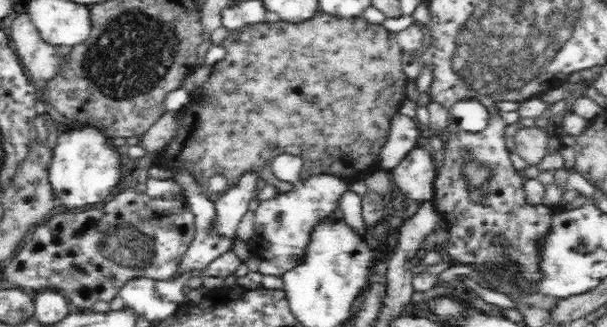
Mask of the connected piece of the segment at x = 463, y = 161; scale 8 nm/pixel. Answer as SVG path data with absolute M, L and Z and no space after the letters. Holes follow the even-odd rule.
M453 120L449 131L457 138L447 138L443 162L434 176L431 201L434 212L449 226L450 237L442 247L443 252L456 263L482 264L490 261L495 264L510 257L517 258L520 268L525 271L524 276L537 280L535 244L537 238L549 228L554 209L531 204L526 199L524 181L511 164L510 153L505 150L499 154L497 148L491 148L491 144L495 144L493 138L471 138L473 133L463 132ZM471 163L487 169L487 176L477 184L472 184L473 178L466 174L466 168ZM499 232L502 232L505 241L500 246L491 245L492 237Z

